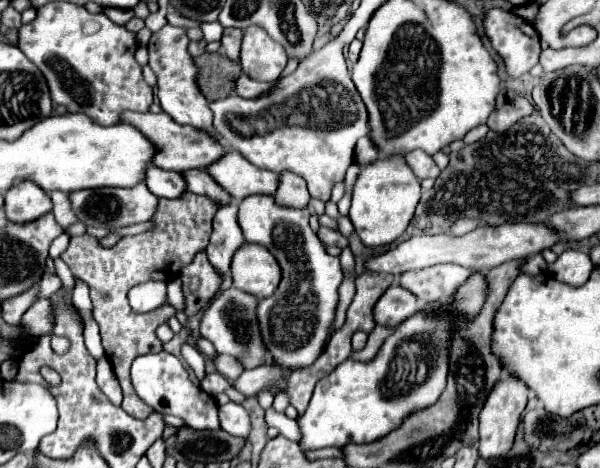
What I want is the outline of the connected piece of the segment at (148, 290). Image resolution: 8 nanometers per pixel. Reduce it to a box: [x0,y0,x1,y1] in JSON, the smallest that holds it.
[128,280,166,312]

